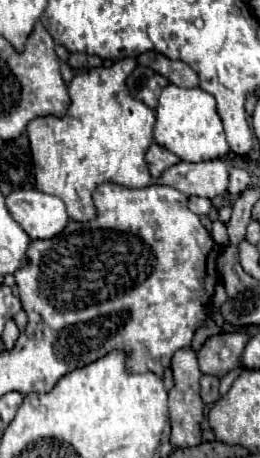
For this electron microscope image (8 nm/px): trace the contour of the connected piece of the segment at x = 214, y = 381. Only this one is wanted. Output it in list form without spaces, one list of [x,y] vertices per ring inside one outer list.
[[[205,374],[201,378],[201,398],[205,404],[213,404],[219,398],[219,378]]]

